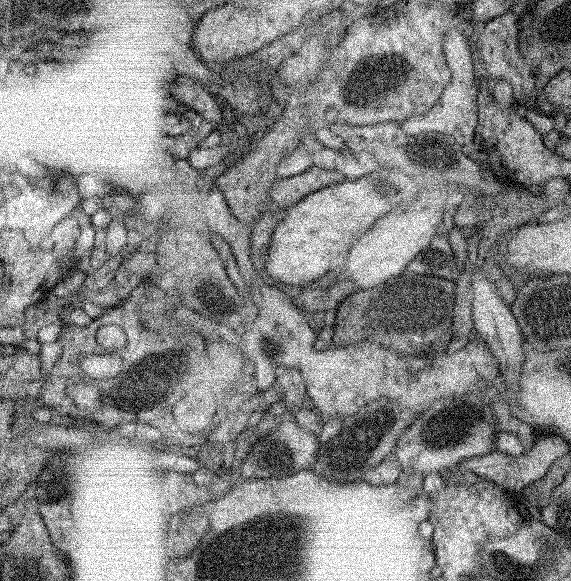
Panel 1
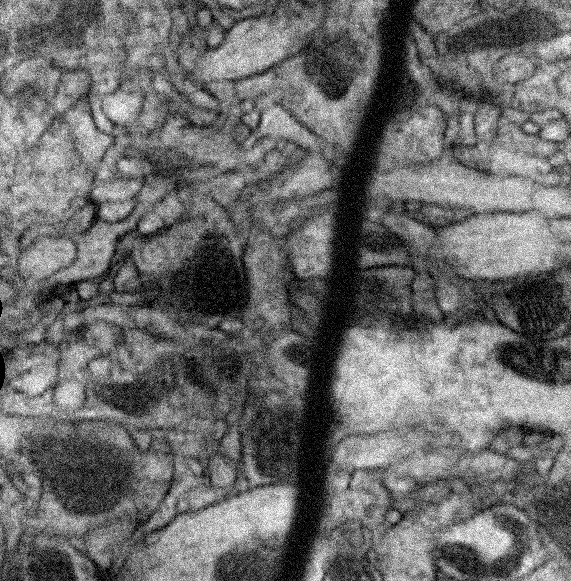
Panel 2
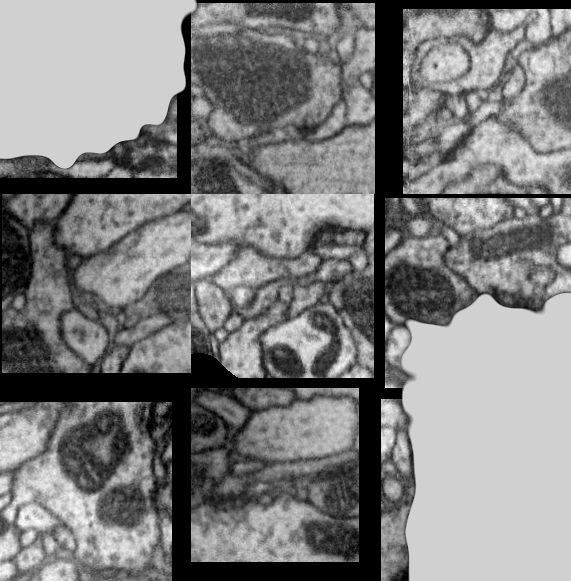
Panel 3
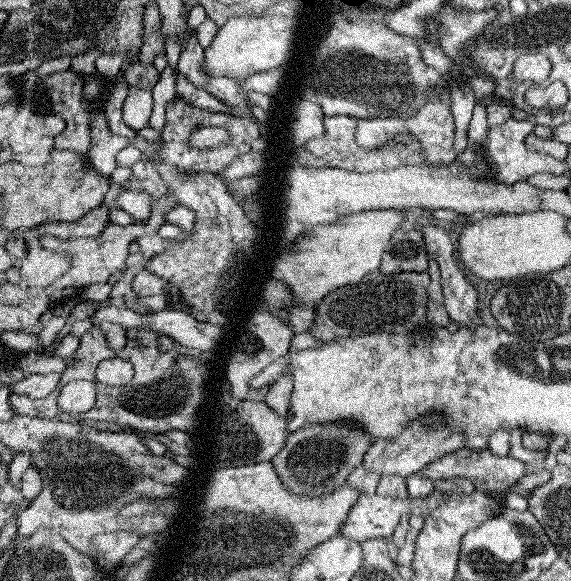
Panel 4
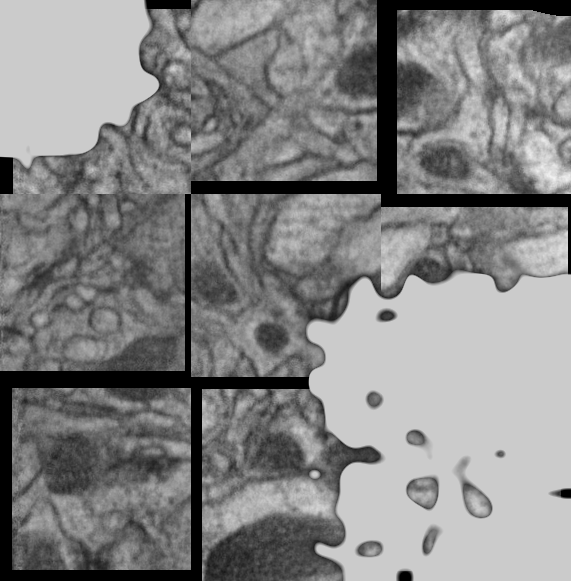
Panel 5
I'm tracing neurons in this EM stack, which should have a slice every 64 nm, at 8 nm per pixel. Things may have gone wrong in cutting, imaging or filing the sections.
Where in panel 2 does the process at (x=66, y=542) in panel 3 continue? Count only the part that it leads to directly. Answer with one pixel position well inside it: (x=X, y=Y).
(x=312, y=176)

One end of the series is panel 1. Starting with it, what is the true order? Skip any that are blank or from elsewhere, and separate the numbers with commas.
1, 5, 4, 2, 3

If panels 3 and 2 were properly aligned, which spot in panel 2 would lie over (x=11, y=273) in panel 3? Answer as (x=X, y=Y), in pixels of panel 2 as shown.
(x=220, y=293)

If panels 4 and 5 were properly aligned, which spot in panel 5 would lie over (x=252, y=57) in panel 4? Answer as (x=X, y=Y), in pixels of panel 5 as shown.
(x=217, y=37)

